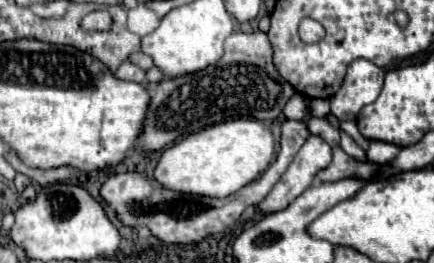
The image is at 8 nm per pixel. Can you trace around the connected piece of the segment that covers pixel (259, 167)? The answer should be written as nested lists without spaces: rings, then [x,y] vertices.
[[[236,118],[208,126],[166,148],[154,168],[154,178],[170,190],[226,198],[260,178],[274,160],[274,136],[260,120]]]

